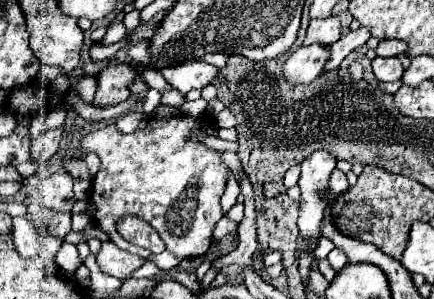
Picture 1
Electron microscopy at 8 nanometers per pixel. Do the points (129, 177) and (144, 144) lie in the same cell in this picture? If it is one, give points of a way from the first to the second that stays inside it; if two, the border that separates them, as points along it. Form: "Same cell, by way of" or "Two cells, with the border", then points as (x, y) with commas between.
Same cell, by way of (137, 162)

